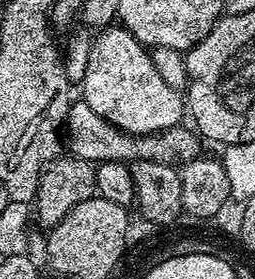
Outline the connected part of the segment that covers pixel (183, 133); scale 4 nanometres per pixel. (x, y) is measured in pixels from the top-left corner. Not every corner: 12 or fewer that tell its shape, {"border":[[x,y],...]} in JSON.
{"border":[[72,101],[68,150],[86,162],[174,165],[200,155],[186,125],[131,135]]}

